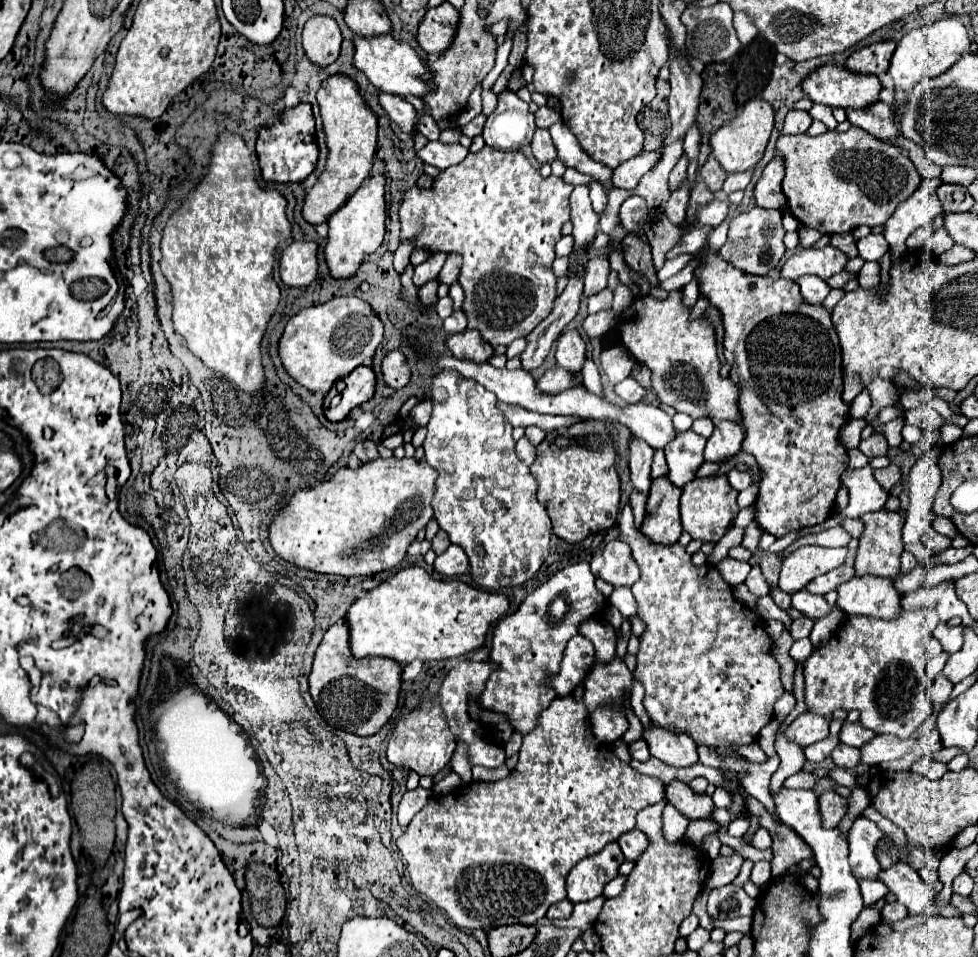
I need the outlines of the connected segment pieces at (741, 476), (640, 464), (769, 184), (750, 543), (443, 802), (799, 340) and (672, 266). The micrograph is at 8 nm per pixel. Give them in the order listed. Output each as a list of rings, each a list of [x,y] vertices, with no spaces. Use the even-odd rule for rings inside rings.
[[[730,470],[730,472],[728,472],[728,482],[730,482],[730,486],[732,486],[734,490],[738,490],[738,492],[746,490],[746,488],[752,484],[750,476],[748,476],[746,472],[738,472],[738,470]]]
[[[634,438],[630,442],[630,472],[632,472],[632,484],[634,490],[642,494],[650,494],[652,488],[652,476],[650,476],[650,464],[652,464],[654,450],[642,442],[640,438]]]
[[[774,154],[774,158],[764,168],[764,174],[754,188],[756,206],[780,210],[786,204],[786,198],[782,194],[782,178],[784,178],[784,158]]]
[[[752,520],[746,530],[744,530],[744,540],[742,540],[742,546],[748,548],[750,552],[754,552],[758,548],[758,542],[760,542],[760,536],[762,536],[762,530],[756,526],[756,522]]]
[[[572,696],[556,698],[556,700],[552,700],[552,704],[546,710],[540,712],[538,728],[534,728],[530,734],[524,736],[524,742],[522,742],[518,756],[520,756],[518,766],[504,780],[468,782],[468,784],[462,784],[456,790],[452,790],[450,794],[432,796],[428,800],[428,804],[410,820],[404,834],[396,840],[398,852],[400,852],[400,856],[408,868],[408,876],[410,876],[414,890],[428,896],[438,908],[442,908],[458,928],[488,930],[488,928],[508,926],[508,924],[528,924],[528,926],[536,924],[540,918],[546,916],[546,912],[552,904],[566,898],[566,876],[574,864],[578,864],[586,856],[600,852],[608,842],[620,838],[622,834],[634,830],[636,828],[636,814],[642,808],[646,808],[654,802],[660,802],[664,798],[664,784],[658,778],[640,774],[630,764],[626,764],[614,756],[612,744],[604,744],[604,742],[598,742],[598,738],[594,738],[594,734],[590,730],[590,720],[588,720],[586,708],[582,706],[582,702],[576,702]]]
[[[710,254],[702,260],[702,264],[696,268],[696,278],[700,280],[700,294],[706,294],[710,298],[710,302],[714,306],[720,308],[720,312],[724,314],[724,356],[726,362],[730,364],[730,380],[734,384],[738,384],[738,410],[742,414],[742,426],[746,432],[746,438],[742,442],[742,450],[752,454],[758,462],[758,468],[762,472],[762,480],[760,480],[760,492],[756,498],[756,522],[758,526],[774,536],[784,536],[792,530],[804,528],[804,526],[814,526],[824,522],[830,514],[832,514],[832,506],[834,506],[834,498],[836,492],[840,488],[840,474],[846,470],[848,466],[848,450],[842,446],[838,432],[840,428],[850,420],[850,404],[846,404],[842,400],[842,348],[840,348],[840,340],[838,340],[838,332],[834,328],[832,322],[832,312],[828,312],[822,304],[808,304],[802,294],[800,294],[800,286],[794,280],[786,280],[786,278],[772,278],[772,276],[754,276],[742,270],[736,270],[734,266],[730,266],[726,260],[722,260],[718,254]]]
[[[682,254],[682,256],[676,256],[672,260],[668,260],[660,270],[658,270],[658,280],[666,280],[670,276],[674,276],[676,272],[680,272],[692,258],[688,254]]]

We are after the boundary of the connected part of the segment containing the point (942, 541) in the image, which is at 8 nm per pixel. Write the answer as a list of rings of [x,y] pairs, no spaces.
[[[930,528],[926,534],[924,534],[924,544],[932,550],[932,552],[944,552],[944,550],[948,550],[950,546],[952,546],[952,540],[948,538],[948,536],[942,536],[942,534],[938,534],[934,528]]]

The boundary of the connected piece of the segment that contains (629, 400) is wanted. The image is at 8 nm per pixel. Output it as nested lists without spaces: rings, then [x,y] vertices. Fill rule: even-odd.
[[[626,378],[620,384],[616,384],[616,394],[626,402],[626,404],[636,404],[644,398],[646,390],[634,380],[634,378]]]

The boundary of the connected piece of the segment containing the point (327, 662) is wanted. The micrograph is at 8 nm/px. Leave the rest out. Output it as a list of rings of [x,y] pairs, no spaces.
[[[342,618],[326,630],[316,650],[308,682],[316,708],[330,726],[358,736],[370,736],[390,720],[398,706],[402,666],[392,658],[354,658],[350,652],[350,626]]]

